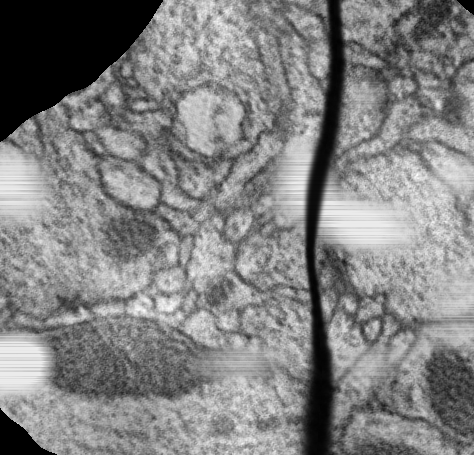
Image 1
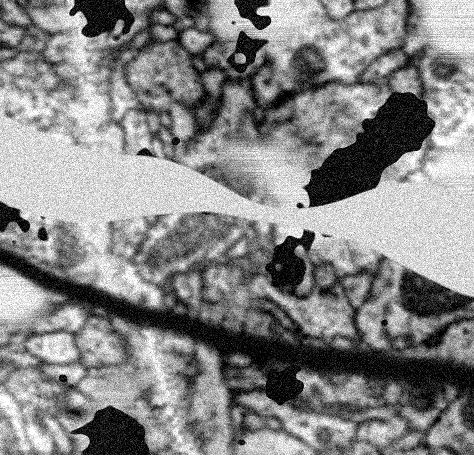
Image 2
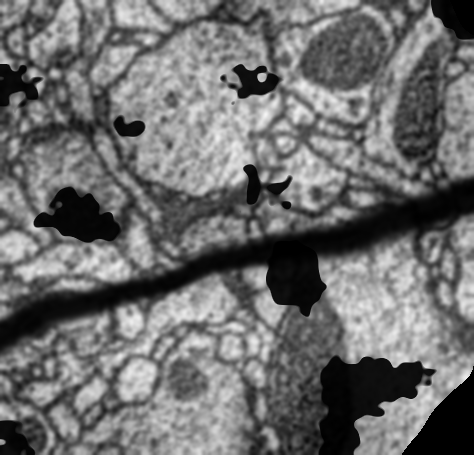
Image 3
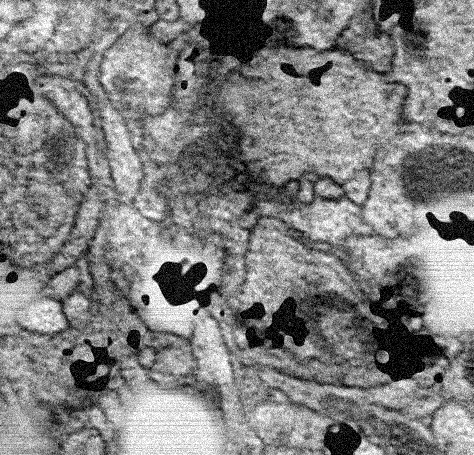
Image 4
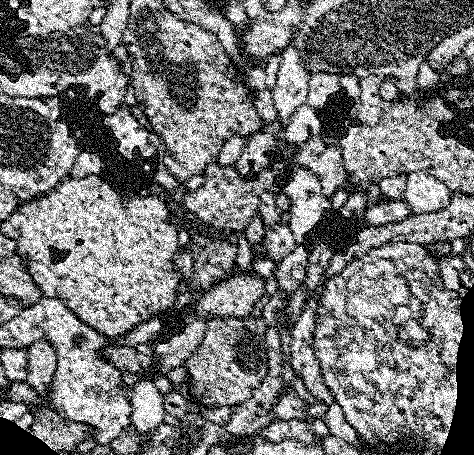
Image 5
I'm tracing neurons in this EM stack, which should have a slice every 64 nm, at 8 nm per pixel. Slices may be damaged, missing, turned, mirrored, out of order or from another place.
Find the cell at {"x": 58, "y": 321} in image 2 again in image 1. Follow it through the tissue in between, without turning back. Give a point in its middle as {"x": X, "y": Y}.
{"x": 197, "y": 180}

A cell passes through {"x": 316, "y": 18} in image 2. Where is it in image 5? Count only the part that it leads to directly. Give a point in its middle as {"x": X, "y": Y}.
{"x": 86, "y": 390}

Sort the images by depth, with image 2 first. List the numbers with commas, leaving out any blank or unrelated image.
2, 4, 5, 3, 1

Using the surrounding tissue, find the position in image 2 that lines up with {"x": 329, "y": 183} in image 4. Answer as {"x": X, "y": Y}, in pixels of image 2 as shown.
{"x": 329, "y": 271}

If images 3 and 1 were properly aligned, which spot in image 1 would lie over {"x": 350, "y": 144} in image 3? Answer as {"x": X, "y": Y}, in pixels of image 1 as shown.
{"x": 365, "y": 393}

